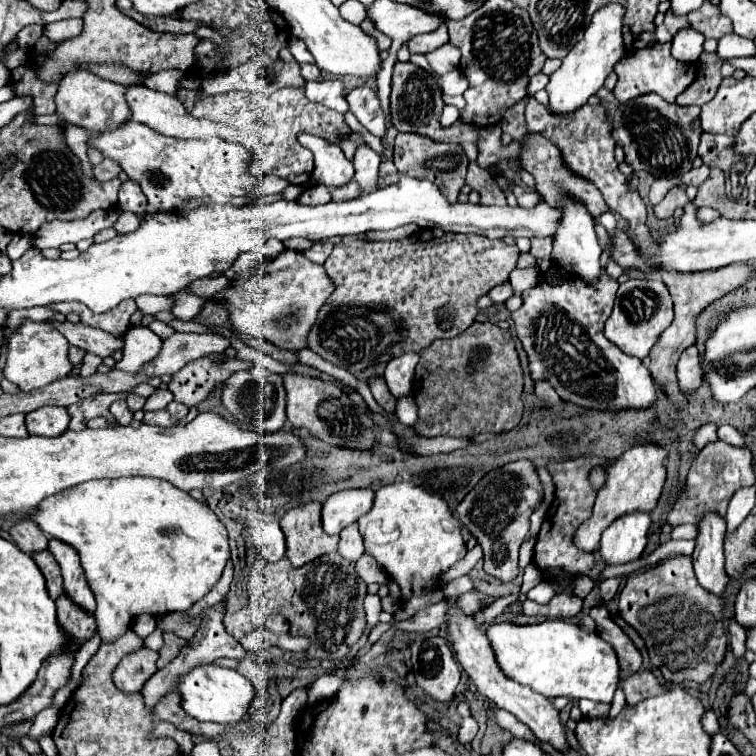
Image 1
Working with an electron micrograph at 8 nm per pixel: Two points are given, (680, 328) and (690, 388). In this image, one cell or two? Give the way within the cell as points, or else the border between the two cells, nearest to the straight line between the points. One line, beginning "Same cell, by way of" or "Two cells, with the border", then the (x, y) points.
Two cells, with the border (686, 398), (678, 388), (676, 366), (679, 362), (680, 356), (682, 355), (682, 352), (686, 351), (689, 347), (694, 346)

